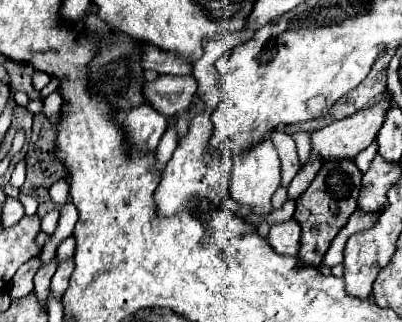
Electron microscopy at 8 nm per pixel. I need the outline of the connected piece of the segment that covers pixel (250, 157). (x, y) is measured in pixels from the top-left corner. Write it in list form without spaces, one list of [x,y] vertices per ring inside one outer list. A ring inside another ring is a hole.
[[[267,135],[263,141],[251,145],[251,149],[247,149],[241,155],[233,157],[233,171],[231,171],[230,195],[237,203],[241,205],[251,205],[255,213],[271,213],[271,195],[275,193],[275,189],[281,185],[281,161],[277,155],[277,149],[271,141],[271,137]]]

